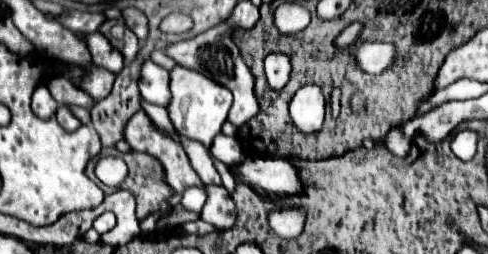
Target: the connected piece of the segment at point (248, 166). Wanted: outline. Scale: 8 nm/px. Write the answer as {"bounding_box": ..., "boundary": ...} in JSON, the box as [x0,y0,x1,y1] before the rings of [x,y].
{"bounding_box":[232,158,302,194],"boundary":[[[246,158],[232,168],[236,180],[276,194],[302,194],[298,170],[284,158]]]}

